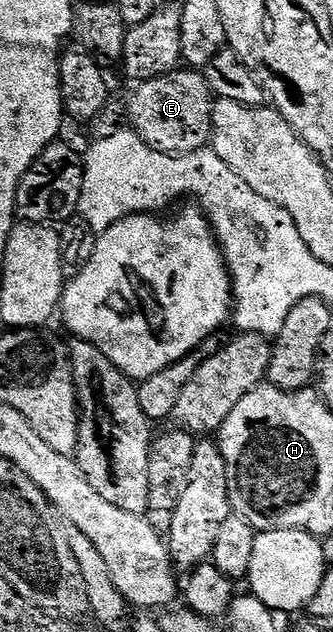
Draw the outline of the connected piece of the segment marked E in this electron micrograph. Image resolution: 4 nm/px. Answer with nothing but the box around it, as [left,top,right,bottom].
[129,67,212,155]

